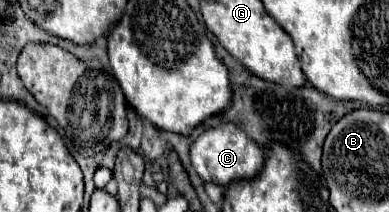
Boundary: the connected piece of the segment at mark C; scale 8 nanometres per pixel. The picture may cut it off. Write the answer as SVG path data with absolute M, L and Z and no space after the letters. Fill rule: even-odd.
M221 123L217 127L205 129L205 133L201 133L193 141L191 165L203 181L217 183L217 185L229 185L235 179L251 179L253 175L257 175L257 171L261 171L263 149L253 139L249 139L237 125Z

